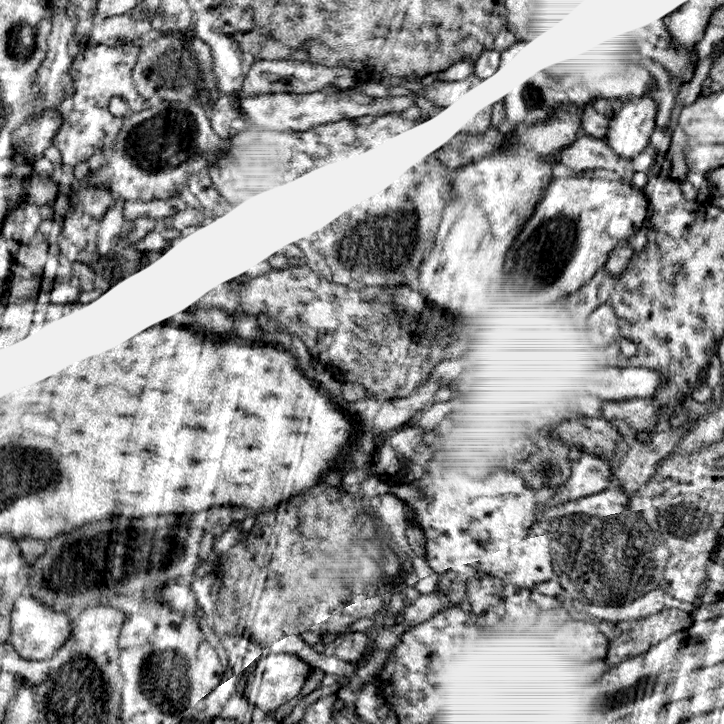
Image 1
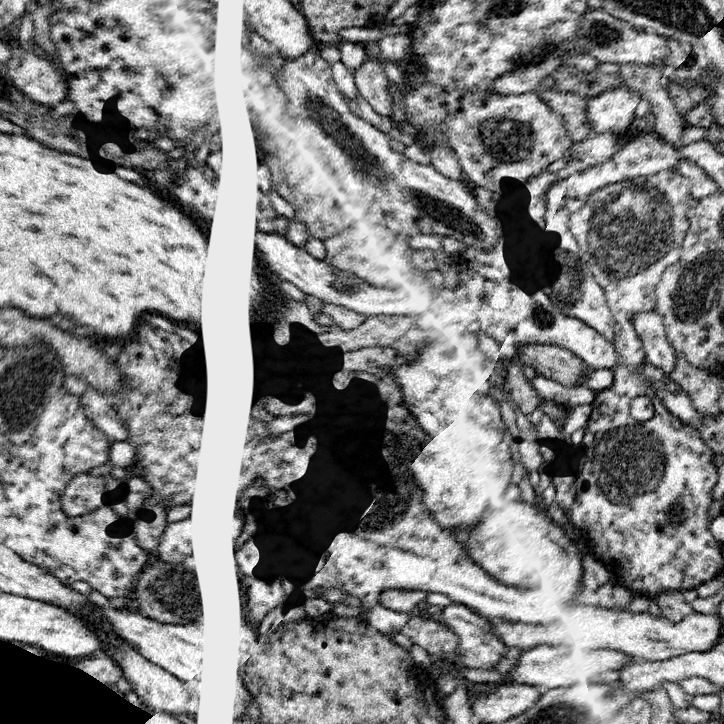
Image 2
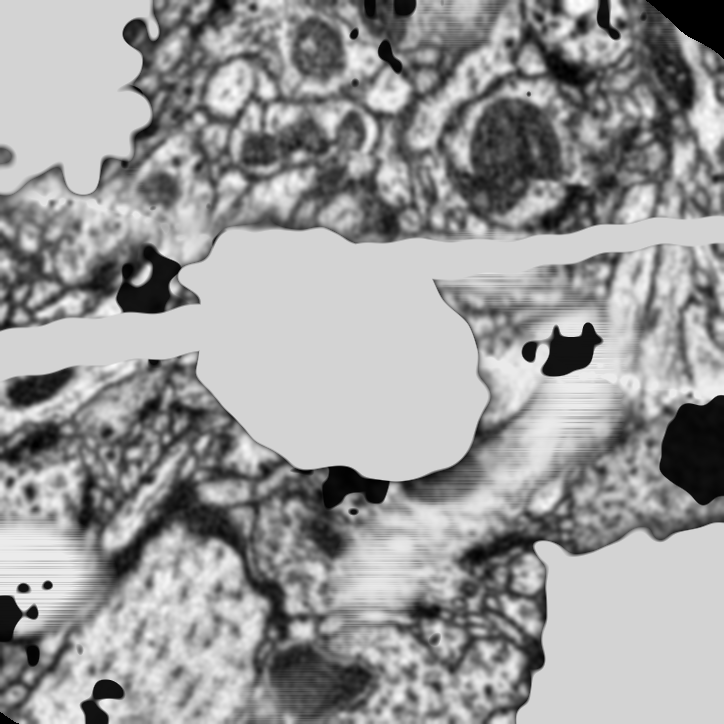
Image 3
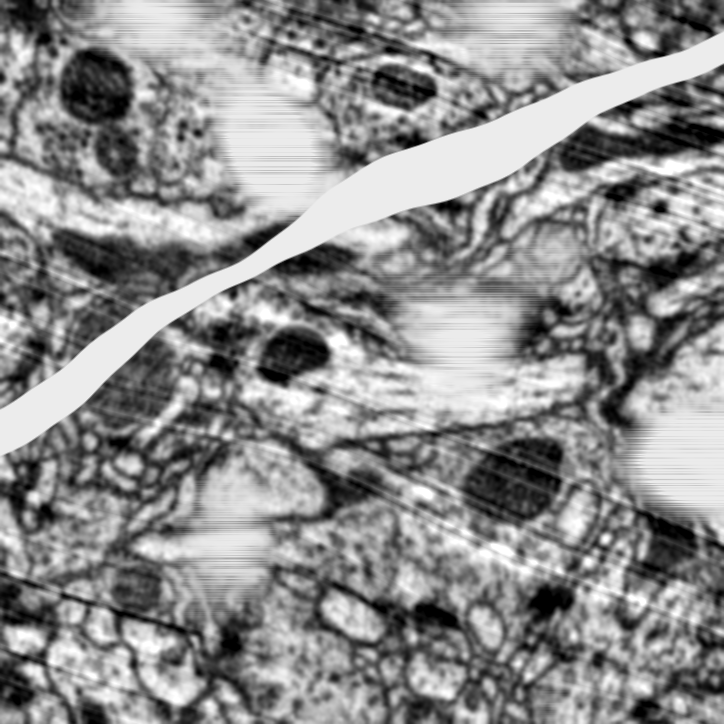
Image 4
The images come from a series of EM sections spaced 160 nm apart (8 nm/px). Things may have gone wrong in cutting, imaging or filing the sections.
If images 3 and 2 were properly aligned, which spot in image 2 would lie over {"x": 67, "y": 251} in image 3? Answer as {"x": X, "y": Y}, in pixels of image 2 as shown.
{"x": 395, "y": 84}

